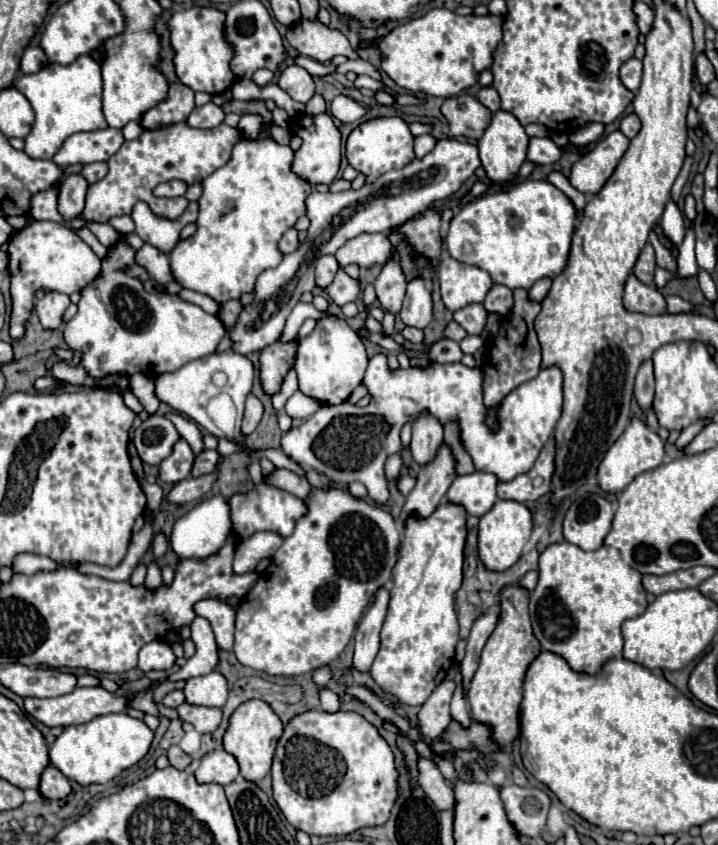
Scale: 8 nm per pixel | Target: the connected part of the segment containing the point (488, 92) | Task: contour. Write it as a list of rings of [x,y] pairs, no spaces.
[[[492,86],[482,88],[482,90],[478,92],[478,100],[480,100],[490,112],[500,110],[500,96],[498,96],[498,92],[496,92]]]

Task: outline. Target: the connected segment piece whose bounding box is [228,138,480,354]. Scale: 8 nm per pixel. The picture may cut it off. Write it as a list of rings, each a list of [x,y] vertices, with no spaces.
[[[450,138],[438,140],[436,148],[422,160],[414,158],[402,170],[390,170],[382,174],[374,184],[366,184],[360,190],[346,190],[340,194],[320,194],[314,190],[306,200],[306,216],[310,218],[306,240],[296,248],[296,252],[286,254],[276,268],[268,268],[258,276],[254,302],[244,306],[236,328],[228,332],[228,336],[234,340],[232,350],[238,354],[258,352],[282,336],[290,310],[298,304],[304,292],[312,292],[316,286],[314,264],[320,256],[334,254],[346,240],[364,232],[388,234],[390,228],[430,208],[436,200],[444,200],[454,194],[462,182],[476,172],[478,166],[478,146]]]

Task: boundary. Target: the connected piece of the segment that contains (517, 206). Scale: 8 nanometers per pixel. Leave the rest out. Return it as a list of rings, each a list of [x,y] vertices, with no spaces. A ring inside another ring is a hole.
[[[524,180],[508,190],[484,194],[460,208],[452,218],[446,248],[452,258],[486,270],[494,284],[528,290],[540,278],[556,278],[568,262],[576,208],[548,180]]]

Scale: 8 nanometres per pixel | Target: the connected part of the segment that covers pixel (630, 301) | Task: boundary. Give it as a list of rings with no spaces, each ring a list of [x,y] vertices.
[[[630,274],[624,288],[624,308],[628,312],[666,314],[666,300],[654,286],[646,286]]]

